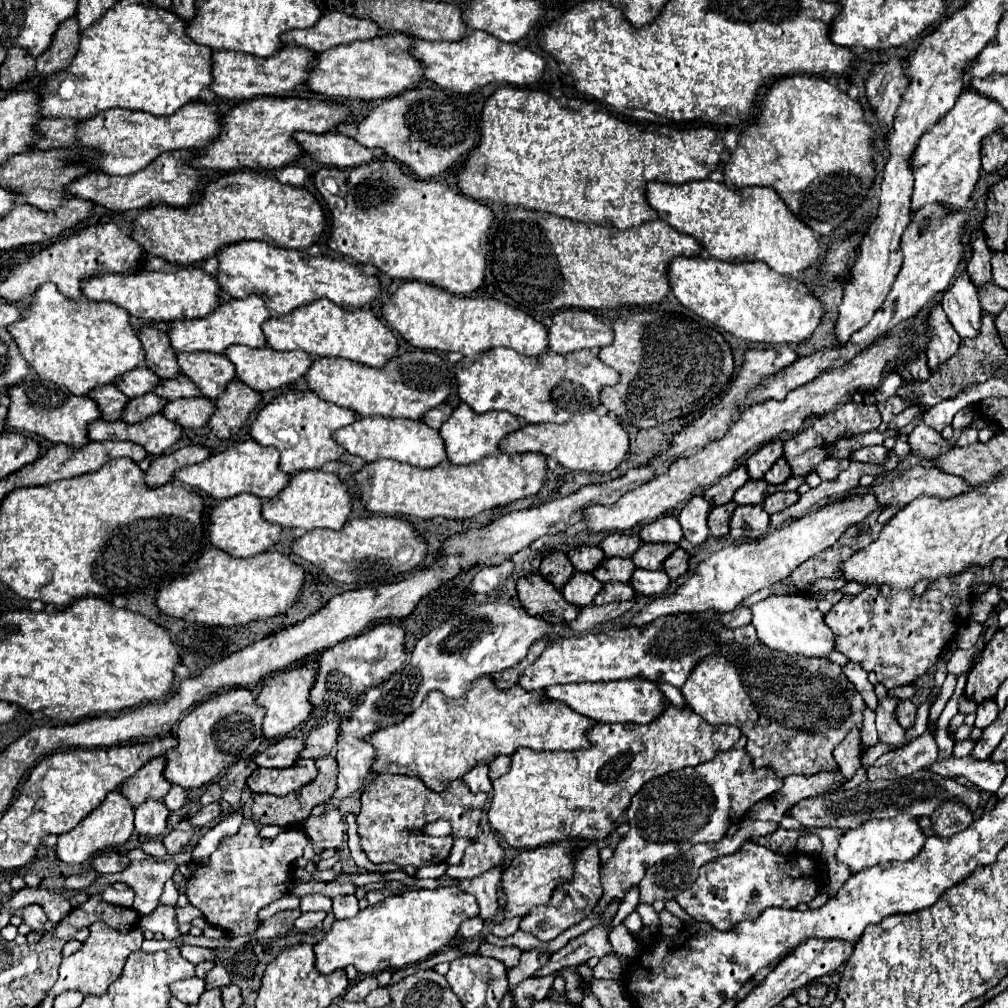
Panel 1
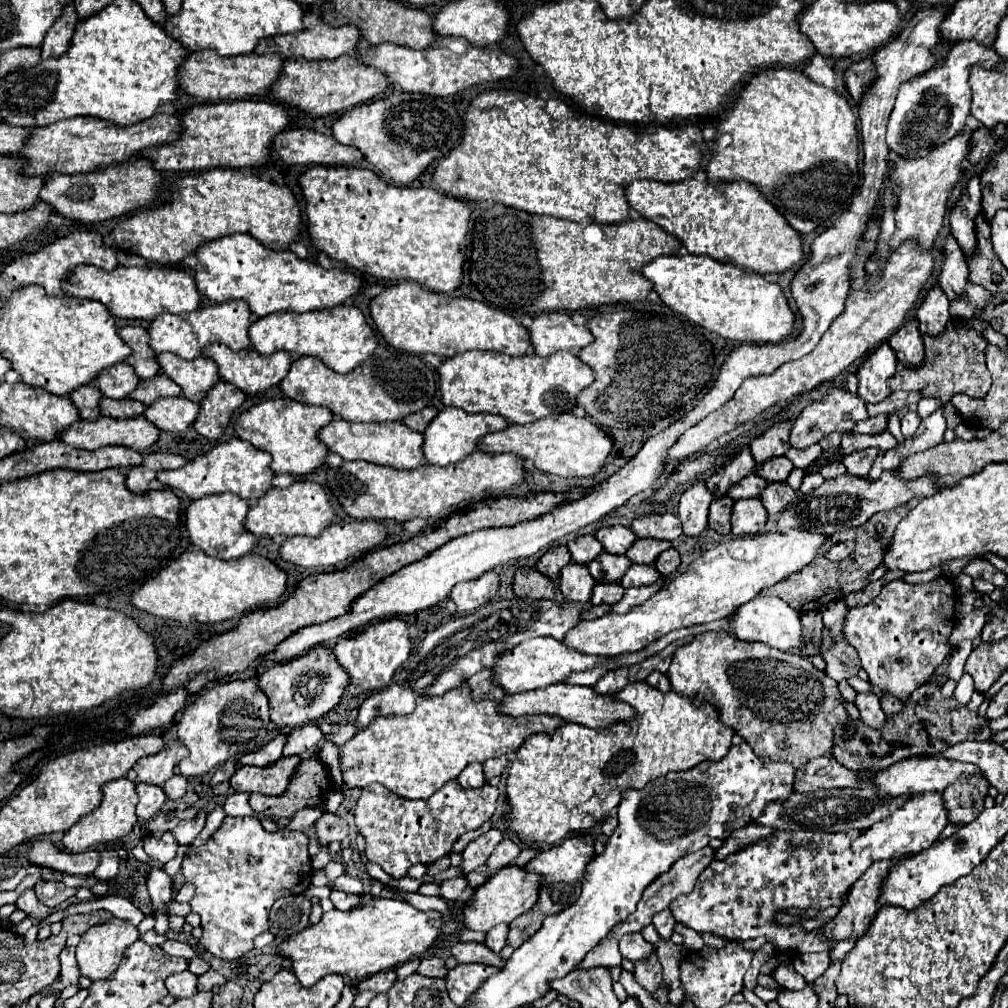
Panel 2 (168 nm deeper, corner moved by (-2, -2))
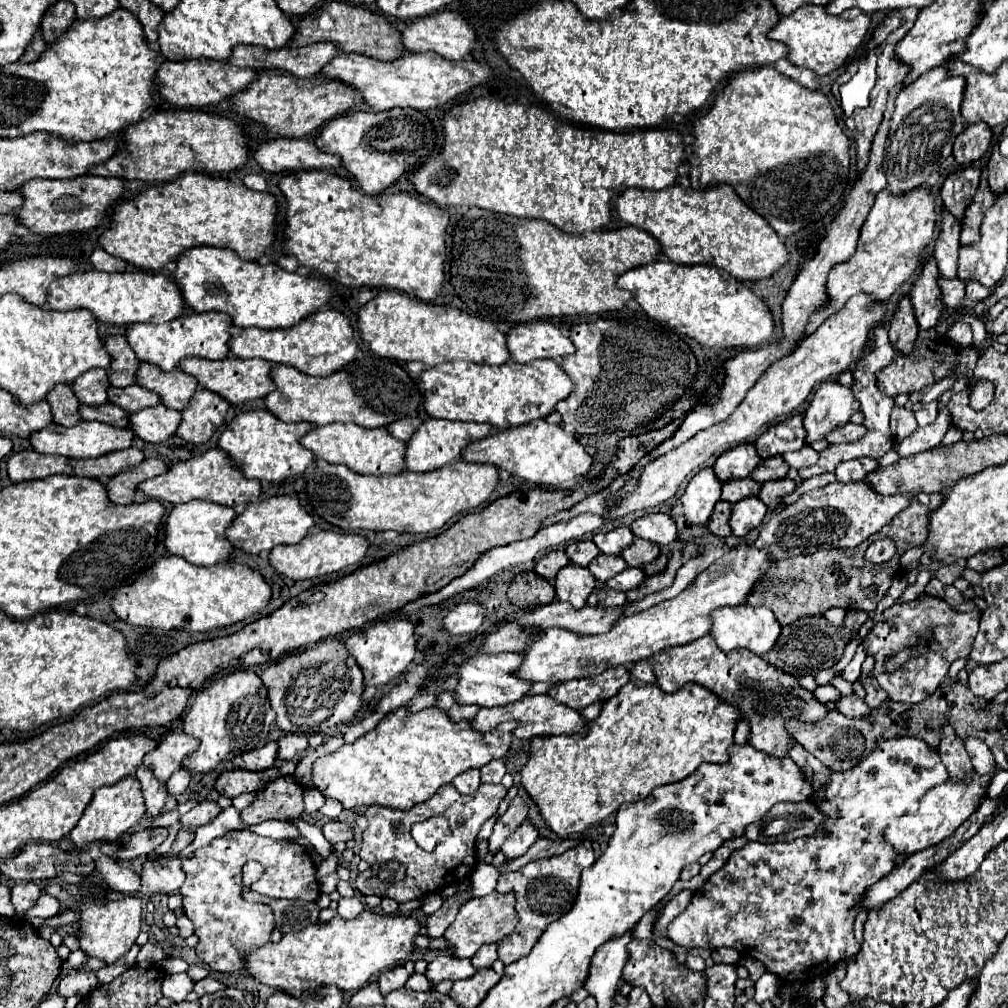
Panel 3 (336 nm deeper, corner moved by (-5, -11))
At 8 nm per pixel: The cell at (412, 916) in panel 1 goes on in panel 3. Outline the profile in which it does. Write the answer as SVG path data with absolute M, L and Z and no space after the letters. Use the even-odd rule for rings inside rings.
M363 911L349 921L335 915L331 921L315 923L297 933L287 933L279 943L267 943L257 951L247 953L245 959L247 969L255 979L275 989L283 989L293 997L313 993L323 985L337 985L343 991L359 991L373 975L409 961L419 931L421 923L411 915Z

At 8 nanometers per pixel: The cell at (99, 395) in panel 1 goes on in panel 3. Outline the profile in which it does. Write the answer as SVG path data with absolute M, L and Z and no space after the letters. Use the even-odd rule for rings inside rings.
M69 385L55 387L47 395L47 401L51 405L55 423L59 423L63 427L75 427L81 421L81 415L79 415L79 399L77 399L73 387L69 387Z

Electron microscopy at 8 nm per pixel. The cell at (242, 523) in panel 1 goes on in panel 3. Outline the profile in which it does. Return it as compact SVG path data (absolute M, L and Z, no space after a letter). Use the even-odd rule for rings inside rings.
M191 501L183 505L173 505L169 515L165 517L165 547L171 555L183 557L193 565L219 565L231 561L233 549L231 543L227 543L225 531L231 527L231 521L237 517L235 509L223 507L217 503L207 501Z

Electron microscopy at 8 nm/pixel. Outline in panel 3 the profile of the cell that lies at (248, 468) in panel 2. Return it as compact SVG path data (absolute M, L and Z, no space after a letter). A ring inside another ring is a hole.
M211 449L205 455L197 455L189 461L177 463L165 475L143 481L139 489L147 497L169 505L203 499L203 501L235 507L235 505L247 505L253 497L261 495L261 483L255 479L247 479L243 471L239 471L239 467L231 467L231 463L227 463L227 453L219 449Z

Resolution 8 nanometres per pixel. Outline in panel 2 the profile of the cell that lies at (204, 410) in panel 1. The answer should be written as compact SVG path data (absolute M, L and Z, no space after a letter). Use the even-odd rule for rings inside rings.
M158 398L144 410L144 418L162 432L182 432L192 426L198 414L198 404L186 398Z

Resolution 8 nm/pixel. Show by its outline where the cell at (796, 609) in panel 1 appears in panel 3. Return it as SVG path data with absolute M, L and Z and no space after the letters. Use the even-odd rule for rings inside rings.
M747 603L737 605L737 607L723 607L719 611L713 611L713 639L721 647L721 651L733 651L737 647L745 647L755 655L765 655L775 647L779 635L781 635L781 625L767 607L751 607Z

